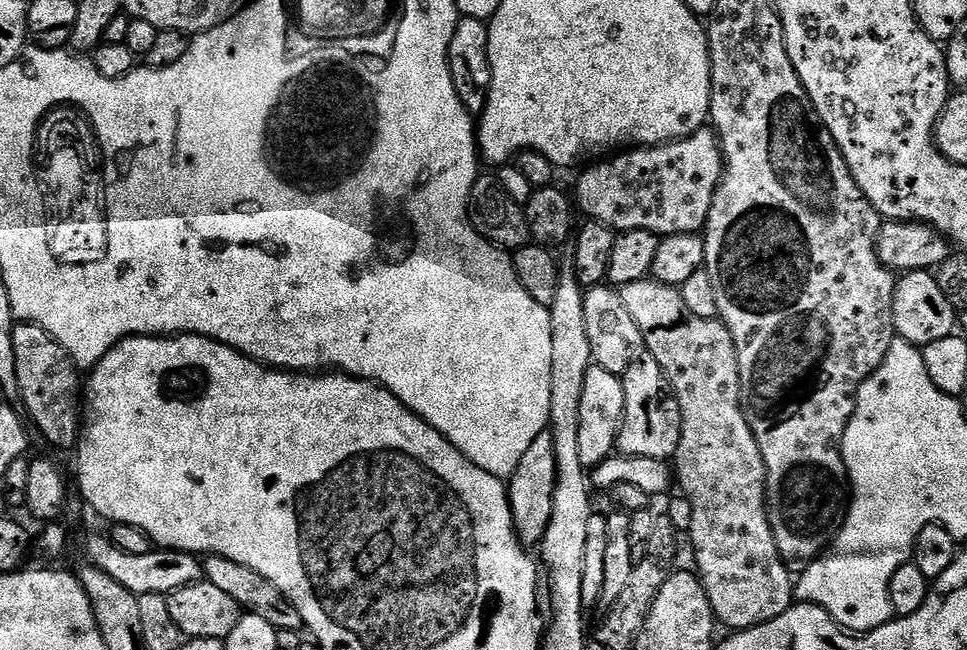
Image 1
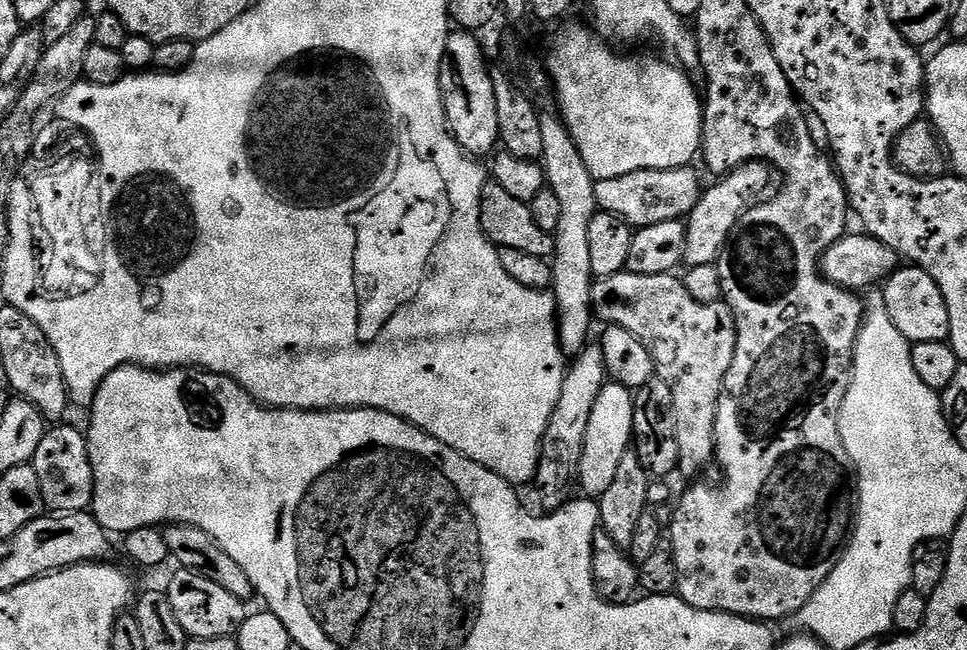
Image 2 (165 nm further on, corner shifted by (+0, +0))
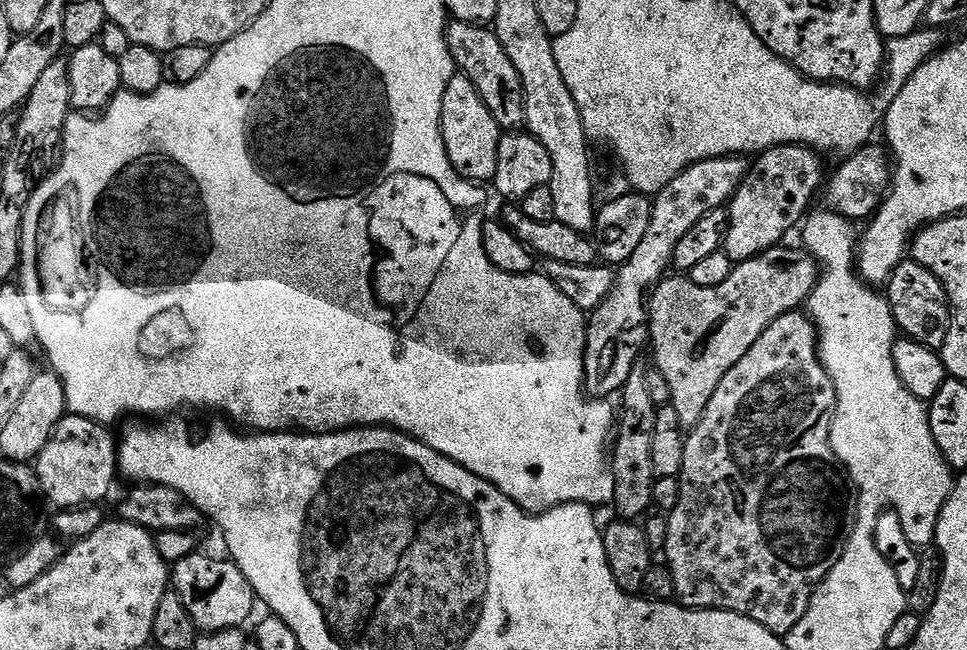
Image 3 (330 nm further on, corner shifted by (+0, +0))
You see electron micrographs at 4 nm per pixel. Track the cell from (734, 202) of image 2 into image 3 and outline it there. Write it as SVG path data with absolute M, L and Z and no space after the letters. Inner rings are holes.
M780 144L767 148L751 161L748 177L738 186L726 208L728 233L722 250L731 258L733 265L752 260L787 241L784 239L788 231L809 215L812 199L826 180L824 164L820 160L823 160L821 153L814 148Z

